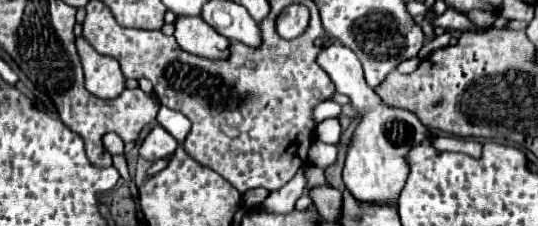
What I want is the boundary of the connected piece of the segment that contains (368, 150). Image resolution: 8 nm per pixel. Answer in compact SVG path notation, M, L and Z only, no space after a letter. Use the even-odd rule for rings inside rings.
M331 45L325 51L321 51L317 63L331 77L335 91L349 97L349 103L359 117L343 167L343 181L347 189L353 193L355 199L361 201L397 205L399 193L409 175L407 153L413 147L427 141L433 133L417 119L415 113L409 113L407 109L399 109L399 107L389 107L381 101L381 97L365 83L361 63L351 49L343 45Z

